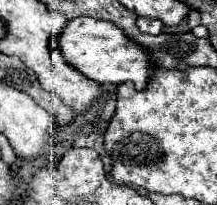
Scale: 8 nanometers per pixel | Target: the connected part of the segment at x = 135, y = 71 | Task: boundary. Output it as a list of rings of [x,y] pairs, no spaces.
[[[77,17],[69,21],[65,29],[55,37],[55,51],[59,51],[71,67],[75,67],[79,73],[99,85],[119,85],[131,81],[135,89],[141,91],[145,89],[153,73],[153,61],[143,47],[135,45],[113,23],[97,21],[93,17]]]

